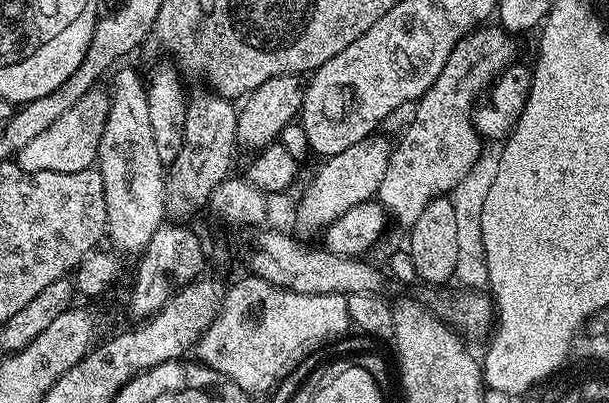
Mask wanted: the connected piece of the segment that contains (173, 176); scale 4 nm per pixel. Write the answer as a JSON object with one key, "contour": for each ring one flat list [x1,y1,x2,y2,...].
{"contour":[[212,91,204,92,188,98,187,123,183,123,183,151,175,155,167,169,165,212,173,219,189,219,185,217,208,206,211,191,215,191,232,170,229,168,233,165,233,149,237,145,238,106,228,97,218,97]]}

